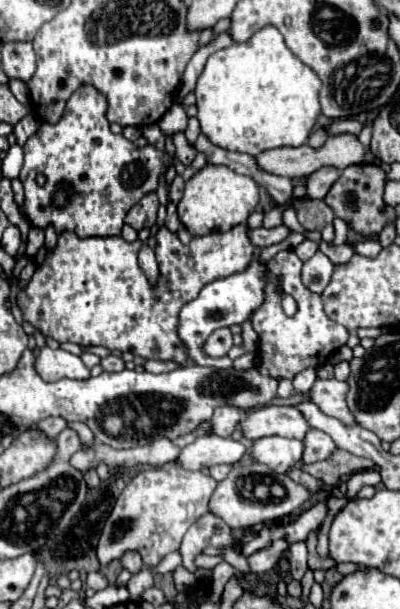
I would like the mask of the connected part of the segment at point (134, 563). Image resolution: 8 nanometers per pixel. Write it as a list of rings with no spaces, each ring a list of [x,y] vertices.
[[[124,553],[124,557],[120,557],[120,563],[132,573],[138,573],[142,569],[142,557],[138,553]]]

